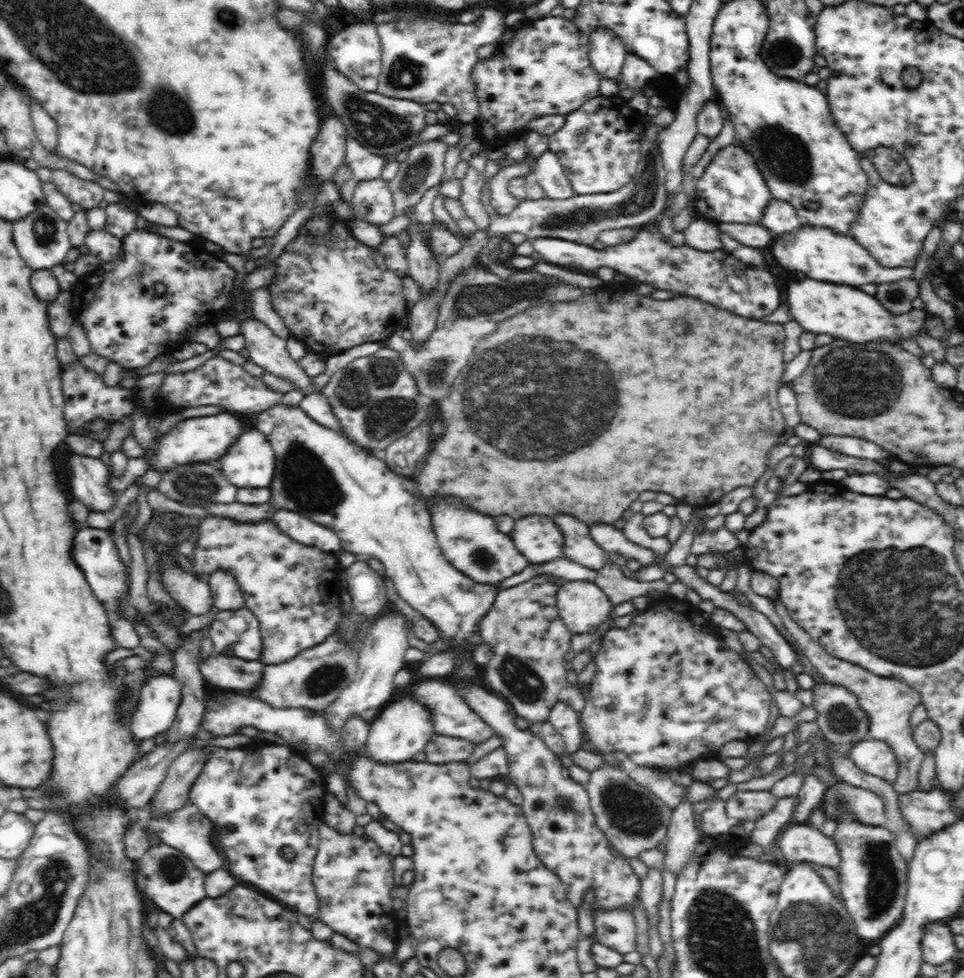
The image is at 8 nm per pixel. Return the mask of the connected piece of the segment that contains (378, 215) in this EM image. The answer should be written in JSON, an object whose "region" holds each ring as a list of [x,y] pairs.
{"region":[[[382,178],[360,181],[355,186],[351,206],[356,219],[378,226],[390,222],[396,214],[392,192]]]}

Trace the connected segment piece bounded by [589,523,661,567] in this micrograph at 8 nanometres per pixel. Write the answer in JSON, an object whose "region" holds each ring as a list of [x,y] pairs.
{"region":[[[592,523],[589,525],[590,537],[607,555],[624,557],[625,561],[635,560],[642,567],[648,567],[661,558],[654,551],[639,546],[626,538],[620,529],[608,523]]]}

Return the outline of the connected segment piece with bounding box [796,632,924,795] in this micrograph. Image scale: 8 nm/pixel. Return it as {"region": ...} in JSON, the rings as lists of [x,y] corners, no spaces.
{"region":[[[804,632],[796,634],[796,640],[798,640],[799,648],[802,648],[806,654],[812,654],[811,656],[808,655],[808,657],[820,676],[835,686],[844,686],[858,697],[860,707],[862,707],[864,712],[868,713],[869,738],[884,740],[886,744],[889,744],[889,747],[895,754],[897,766],[899,766],[897,768],[896,780],[893,782],[893,787],[897,794],[914,792],[919,786],[920,766],[924,758],[924,752],[920,750],[920,747],[914,740],[911,722],[912,710],[918,704],[922,704],[920,694],[906,682],[874,675],[873,672],[857,664],[840,660],[828,654],[826,649],[817,643],[817,640],[806,636]]]}

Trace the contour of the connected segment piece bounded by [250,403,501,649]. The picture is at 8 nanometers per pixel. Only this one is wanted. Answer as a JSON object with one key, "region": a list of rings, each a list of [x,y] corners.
{"region":[[[274,404],[272,408],[256,413],[256,420],[250,428],[264,433],[275,452],[269,503],[276,510],[286,509],[307,516],[316,524],[336,532],[342,550],[380,560],[386,569],[385,578],[391,580],[397,594],[417,612],[418,617],[428,619],[438,629],[439,638],[448,642],[448,649],[471,643],[470,636],[479,632],[481,621],[489,614],[501,589],[472,581],[446,561],[436,539],[429,507],[417,493],[414,481],[390,470],[380,454],[370,453],[356,442],[312,420],[300,405]]]}

